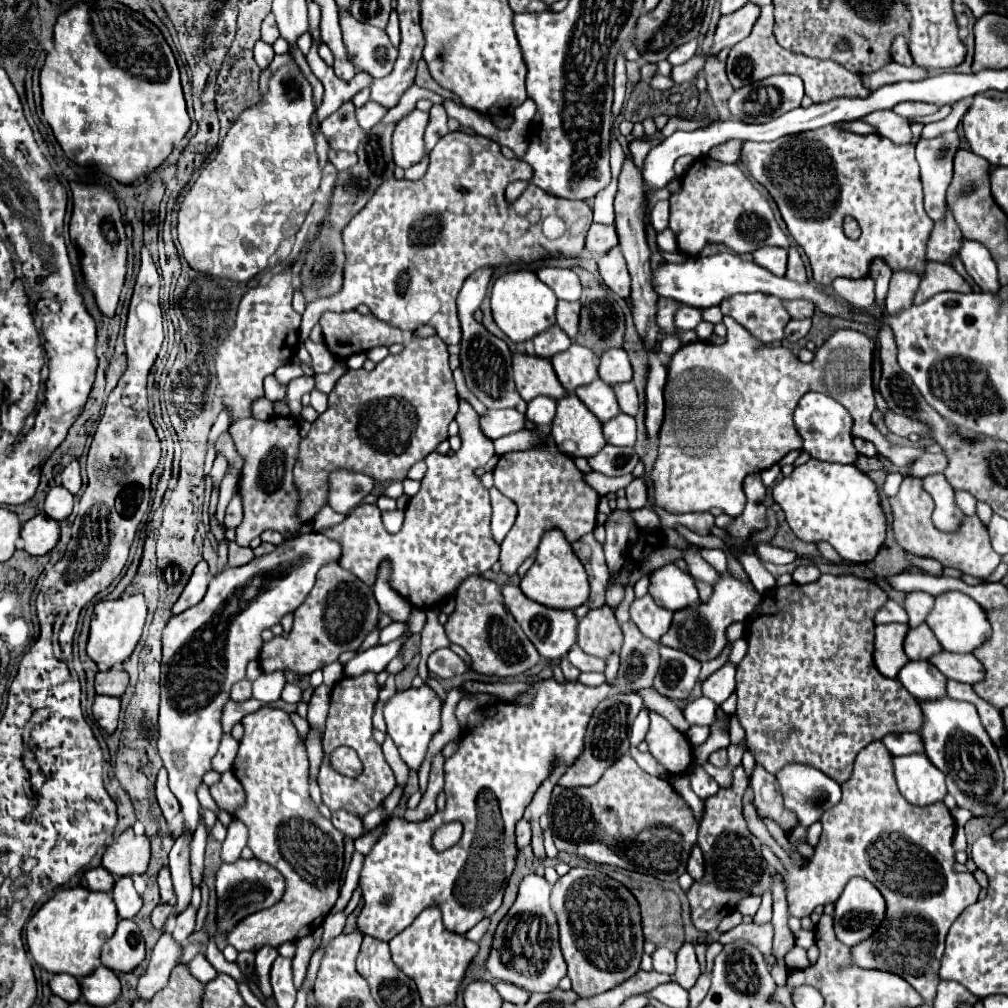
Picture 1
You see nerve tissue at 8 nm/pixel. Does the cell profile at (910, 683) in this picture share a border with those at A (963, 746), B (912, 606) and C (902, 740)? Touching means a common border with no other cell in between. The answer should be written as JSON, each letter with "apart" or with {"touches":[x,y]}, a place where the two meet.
{"A":{"touches":[933,699]},"B":"apart","C":"apart"}

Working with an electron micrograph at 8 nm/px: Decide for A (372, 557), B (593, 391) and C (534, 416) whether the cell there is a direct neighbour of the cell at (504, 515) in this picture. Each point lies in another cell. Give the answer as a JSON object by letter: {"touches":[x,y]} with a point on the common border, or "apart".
{"A":{"touches":[490,518]},"B":"apart","C":"apart"}

